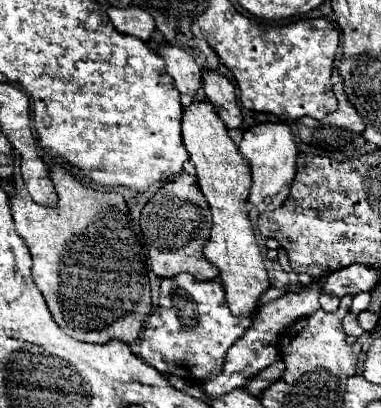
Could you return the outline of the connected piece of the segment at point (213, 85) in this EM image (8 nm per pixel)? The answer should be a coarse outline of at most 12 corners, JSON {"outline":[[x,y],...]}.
{"outline":[[204,73],[206,99],[228,129],[242,127],[236,87],[222,73]]}

